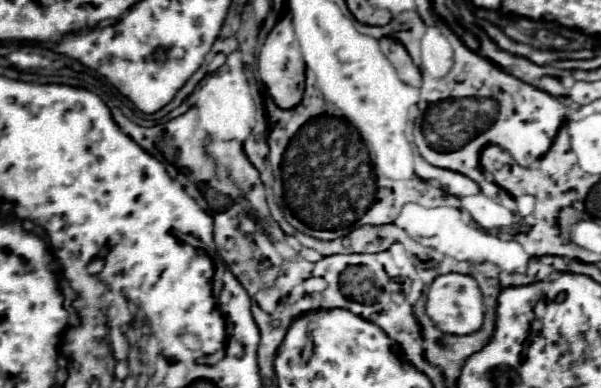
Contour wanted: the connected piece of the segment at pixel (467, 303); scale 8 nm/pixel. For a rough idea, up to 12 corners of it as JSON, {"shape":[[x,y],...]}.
{"shape":[[434,280],[428,316],[446,334],[474,334],[484,322],[478,282]]}

